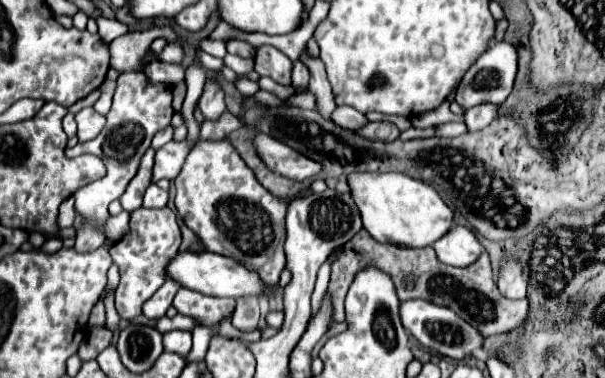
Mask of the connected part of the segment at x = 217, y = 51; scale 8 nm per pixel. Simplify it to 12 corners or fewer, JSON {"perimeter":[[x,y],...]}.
{"perimeter":[[201,39],[199,47],[213,57],[227,55],[225,41]]}

